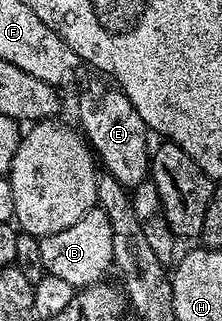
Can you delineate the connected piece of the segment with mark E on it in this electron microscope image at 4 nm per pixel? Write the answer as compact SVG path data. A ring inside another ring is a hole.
M120 89L98 91L90 99L90 116L80 124L94 153L112 178L126 189L133 189L147 178L150 170L151 148L146 148L146 123L136 113L132 101Z

